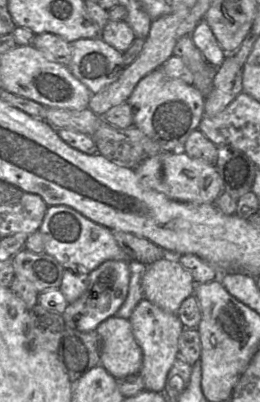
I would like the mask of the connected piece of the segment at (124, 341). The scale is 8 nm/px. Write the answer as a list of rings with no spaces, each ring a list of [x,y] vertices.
[[[111,316],[101,322],[96,332],[101,339],[101,363],[115,379],[139,374],[143,364],[142,349],[128,319]]]

